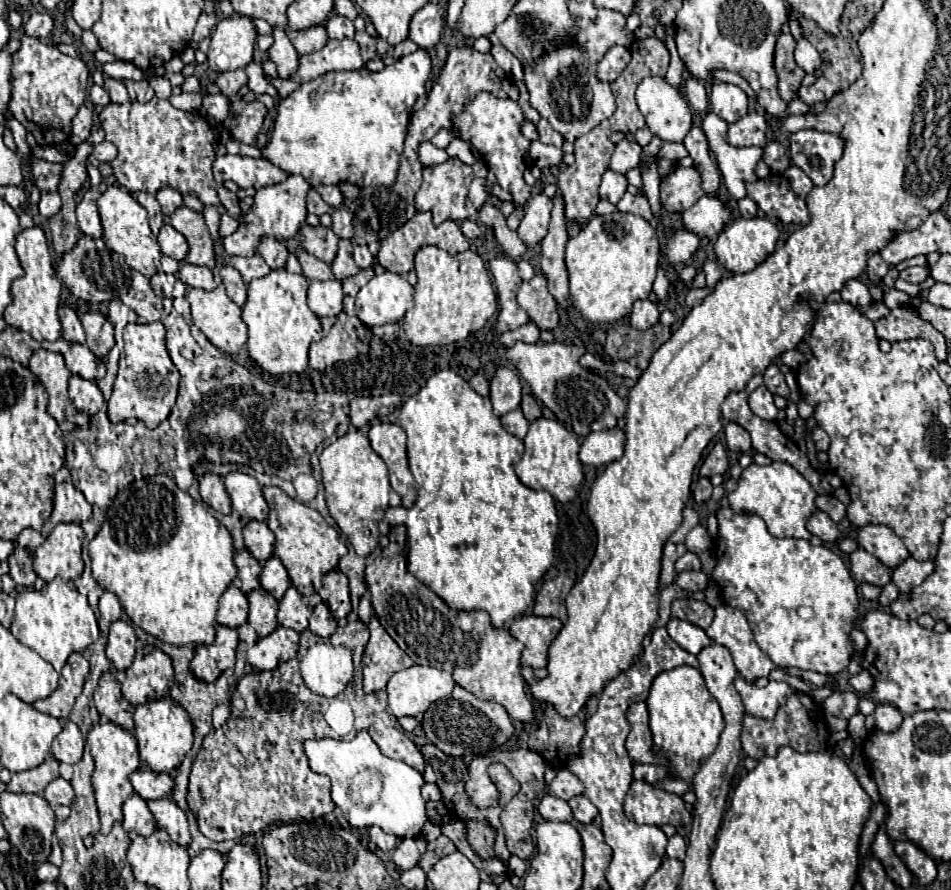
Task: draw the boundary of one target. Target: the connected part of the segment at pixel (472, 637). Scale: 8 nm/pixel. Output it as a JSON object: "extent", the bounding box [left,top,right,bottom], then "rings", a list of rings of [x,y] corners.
{"extent":[365,527,533,721],"rings":[[[393,527],[389,533],[389,545],[383,549],[381,557],[375,559],[365,569],[365,583],[371,593],[371,603],[377,619],[381,619],[381,625],[393,639],[397,639],[397,645],[417,663],[417,665],[429,665],[443,669],[447,665],[447,659],[453,663],[453,679],[457,685],[467,689],[479,699],[489,699],[501,703],[511,719],[517,721],[533,721],[533,703],[525,693],[525,681],[519,671],[519,657],[521,657],[521,641],[513,639],[513,635],[507,629],[497,629],[491,625],[487,611],[455,611],[443,603],[441,597],[437,597],[427,585],[423,585],[419,579],[415,579],[407,571],[407,545],[405,545],[405,527]]]}

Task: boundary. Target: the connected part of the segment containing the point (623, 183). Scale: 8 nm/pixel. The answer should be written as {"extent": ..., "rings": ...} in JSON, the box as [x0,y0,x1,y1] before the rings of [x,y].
{"extent":[599,169,627,203],"rings":[[[607,169],[605,175],[603,175],[603,179],[601,179],[601,189],[599,189],[601,199],[607,199],[607,201],[611,201],[611,203],[617,203],[617,201],[623,197],[625,189],[627,189],[627,179],[625,179],[625,175]]]}

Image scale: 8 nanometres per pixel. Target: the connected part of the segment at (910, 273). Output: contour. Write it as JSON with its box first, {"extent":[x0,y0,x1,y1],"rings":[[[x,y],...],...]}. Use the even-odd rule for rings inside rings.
{"extent":[899,265,929,283],"rings":[[[923,265],[923,267],[909,267],[905,271],[899,273],[899,277],[907,283],[925,283],[927,277],[929,277],[929,265]]]}

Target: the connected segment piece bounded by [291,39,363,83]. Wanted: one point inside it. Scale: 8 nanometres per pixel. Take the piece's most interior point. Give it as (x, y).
(343, 55)

